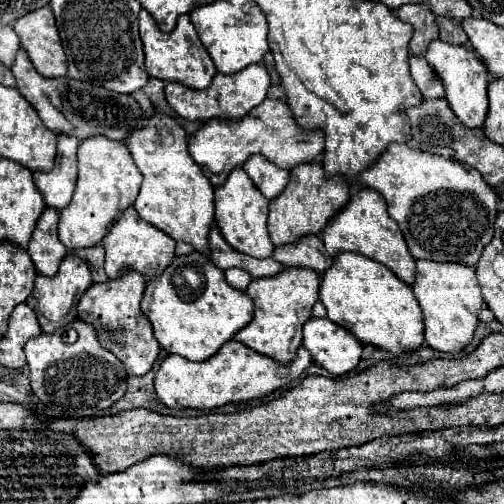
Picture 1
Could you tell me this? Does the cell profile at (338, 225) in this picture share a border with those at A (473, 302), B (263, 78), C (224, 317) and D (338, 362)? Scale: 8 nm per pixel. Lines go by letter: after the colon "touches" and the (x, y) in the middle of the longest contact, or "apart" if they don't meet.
A: touches (415, 273)
B: apart
C: apart
D: apart

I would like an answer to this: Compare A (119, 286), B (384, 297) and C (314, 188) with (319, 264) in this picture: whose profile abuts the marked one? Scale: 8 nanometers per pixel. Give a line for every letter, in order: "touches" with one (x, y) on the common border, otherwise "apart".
A: apart
B: touches (329, 266)
C: touches (298, 240)

